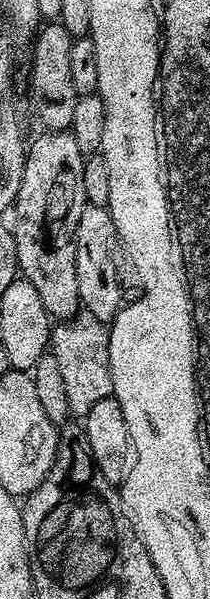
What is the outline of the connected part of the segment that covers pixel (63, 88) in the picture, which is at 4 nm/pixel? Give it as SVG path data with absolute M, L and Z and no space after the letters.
M50 21L45 25L39 26L36 34L33 36L32 44L34 48L30 51L30 99L34 102L34 111L38 114L38 119L43 123L47 132L51 131L69 131L72 125L72 112L76 110L76 101L78 94L72 85L72 73L70 71L70 53L75 36L64 29L60 21Z

